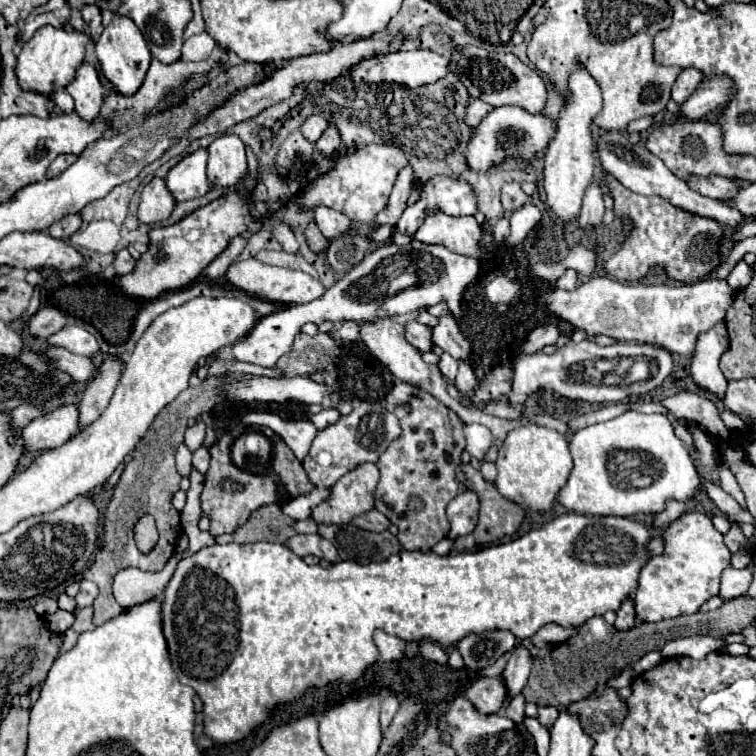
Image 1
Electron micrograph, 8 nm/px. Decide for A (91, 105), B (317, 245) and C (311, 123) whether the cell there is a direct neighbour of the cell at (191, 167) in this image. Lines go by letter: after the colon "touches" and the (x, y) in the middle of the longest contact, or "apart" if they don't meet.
A: apart
B: apart
C: apart

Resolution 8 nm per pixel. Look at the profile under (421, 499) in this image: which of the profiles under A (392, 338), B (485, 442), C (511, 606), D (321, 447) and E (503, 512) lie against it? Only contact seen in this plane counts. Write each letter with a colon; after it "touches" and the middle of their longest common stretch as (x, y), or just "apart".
A: touches (410, 383)
B: touches (464, 437)
C: touches (417, 551)
D: touches (399, 425)
E: touches (456, 475)

